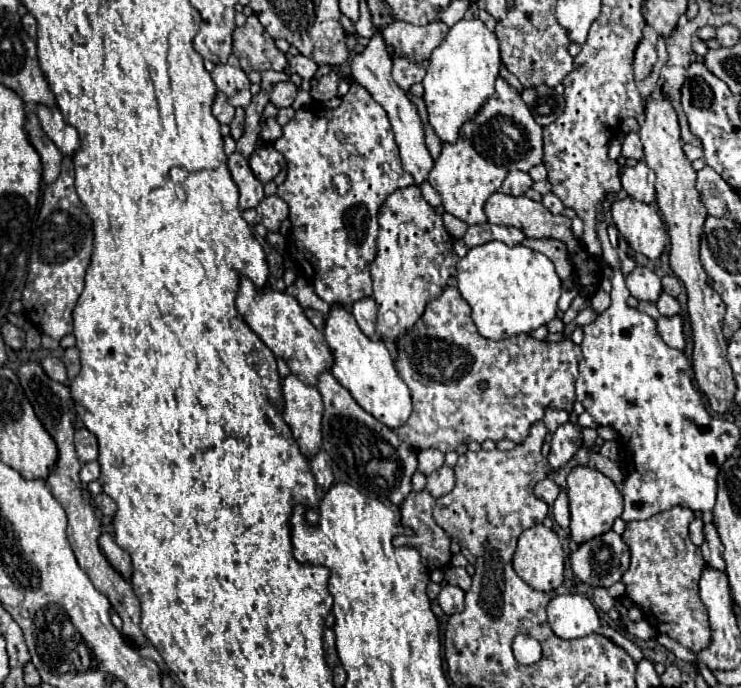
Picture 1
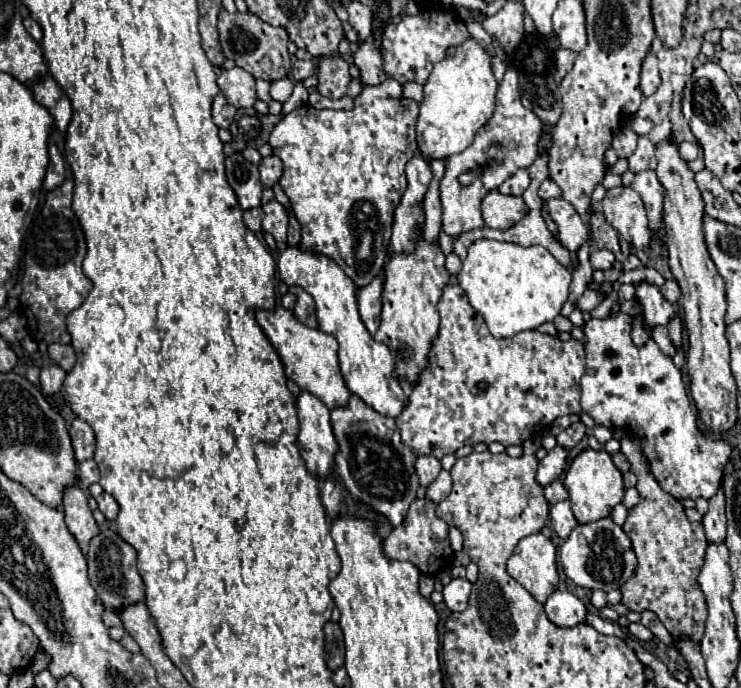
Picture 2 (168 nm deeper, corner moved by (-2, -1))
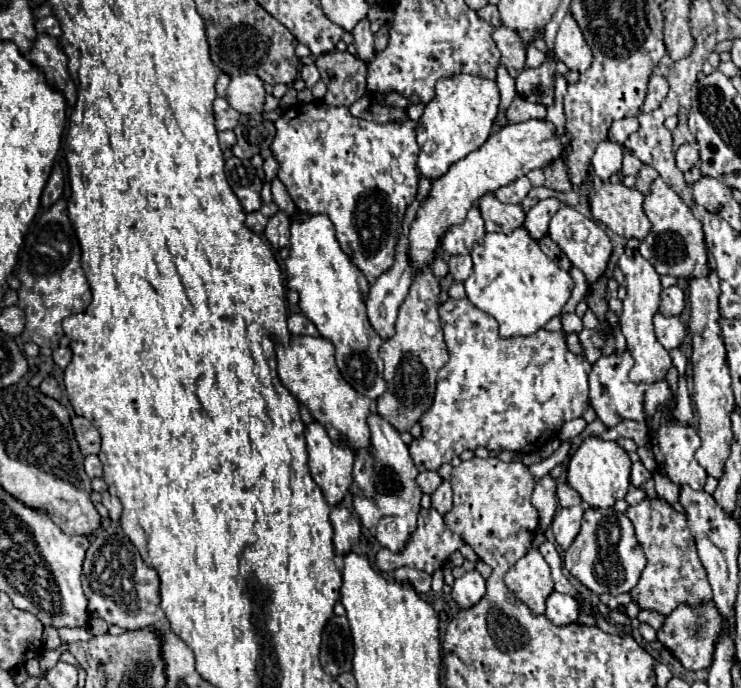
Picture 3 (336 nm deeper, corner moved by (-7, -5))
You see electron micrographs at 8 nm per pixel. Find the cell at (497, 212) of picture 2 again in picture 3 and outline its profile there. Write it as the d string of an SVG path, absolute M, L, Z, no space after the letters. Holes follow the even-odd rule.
M494 194L482 196L478 208L486 222L486 232L510 234L524 224L524 208L520 204L504 204Z

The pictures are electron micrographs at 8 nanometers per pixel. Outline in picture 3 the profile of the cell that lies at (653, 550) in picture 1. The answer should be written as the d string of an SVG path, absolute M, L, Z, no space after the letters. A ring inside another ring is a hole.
M660 496L644 498L640 504L630 506L626 510L626 516L634 524L636 538L648 558L648 564L638 584L630 590L632 602L636 602L640 610L656 610L664 616L670 616L670 612L680 604L696 608L704 602L710 602L712 590L706 580L704 566L698 558L696 542L694 536L690 534L686 516L676 512L672 504Z

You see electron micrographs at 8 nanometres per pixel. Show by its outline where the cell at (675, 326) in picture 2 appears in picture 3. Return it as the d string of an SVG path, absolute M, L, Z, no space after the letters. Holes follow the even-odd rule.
M674 348L674 350L670 350L670 358L672 358L672 364L678 368L678 372L680 372L680 374L684 374L688 360L686 360L686 356L684 356L682 348Z

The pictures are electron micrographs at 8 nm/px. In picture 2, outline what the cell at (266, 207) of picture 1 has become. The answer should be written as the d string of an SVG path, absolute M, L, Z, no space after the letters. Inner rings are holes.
M277 200L265 204L263 212L263 232L271 234L277 242L277 248L283 252L287 248L287 212Z

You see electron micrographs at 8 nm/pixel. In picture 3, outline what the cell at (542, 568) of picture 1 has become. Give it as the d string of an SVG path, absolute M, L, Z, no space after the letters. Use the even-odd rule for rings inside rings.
M538 548L522 556L506 572L504 582L534 614L544 614L546 598L554 592L554 580L550 566Z

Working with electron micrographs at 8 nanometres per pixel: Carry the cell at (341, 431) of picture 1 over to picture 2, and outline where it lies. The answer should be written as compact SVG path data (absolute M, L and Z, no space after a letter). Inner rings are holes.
M353 394L349 398L347 406L335 408L331 412L331 426L333 426L333 432L335 432L337 444L339 444L339 452L337 452L337 458L335 458L335 470L341 476L345 488L351 492L351 496L355 500L363 502L365 506L371 506L377 514L385 516L391 526L399 526L403 522L403 518L407 516L409 504L417 496L419 478L415 474L415 460L417 460L417 456L401 442L399 430L395 426L395 420L375 412L359 396Z

